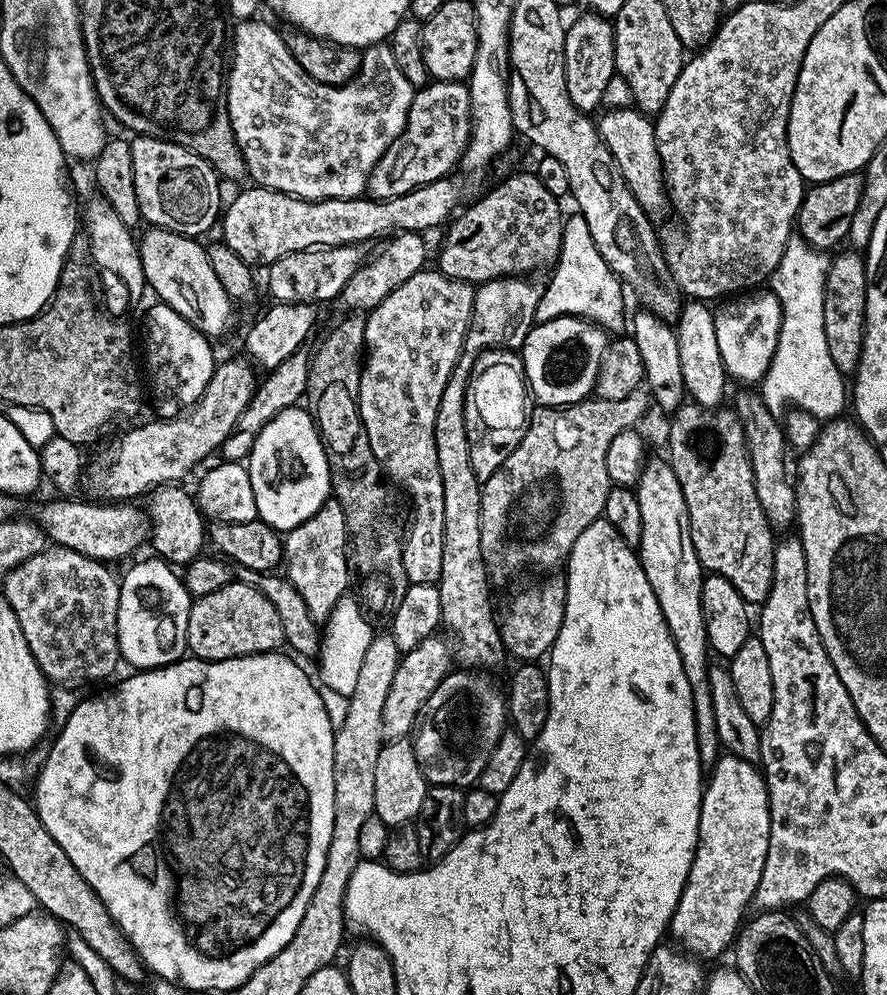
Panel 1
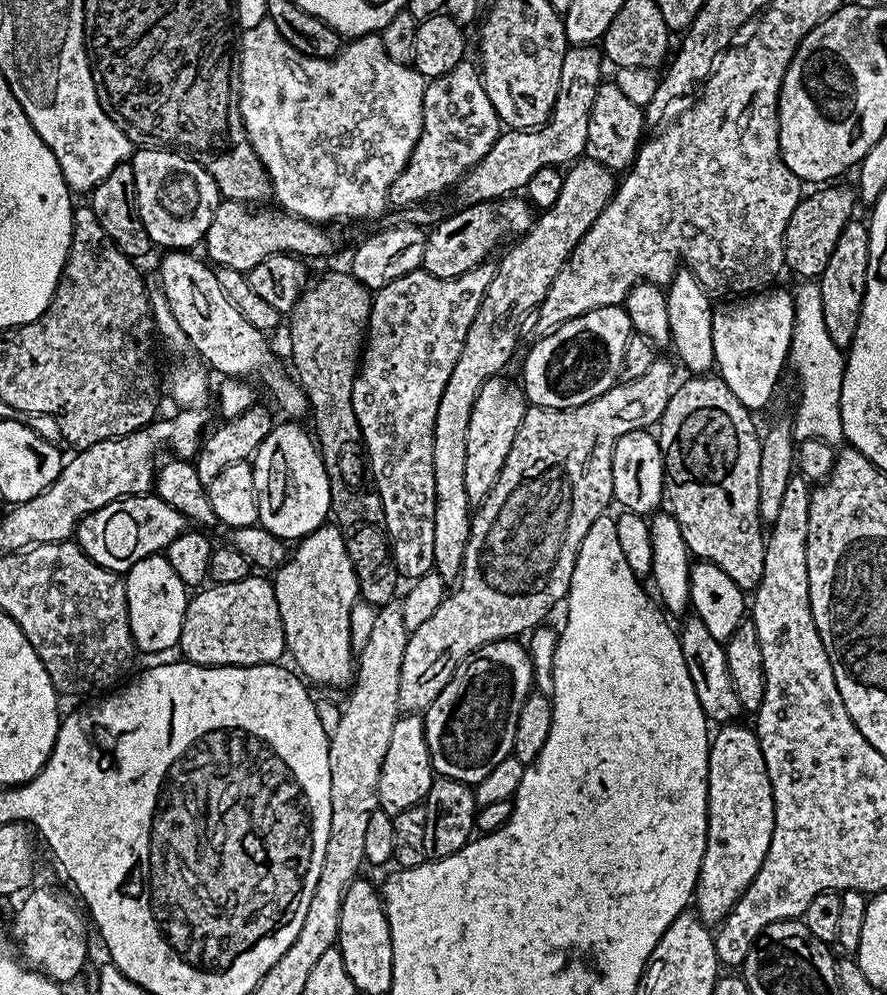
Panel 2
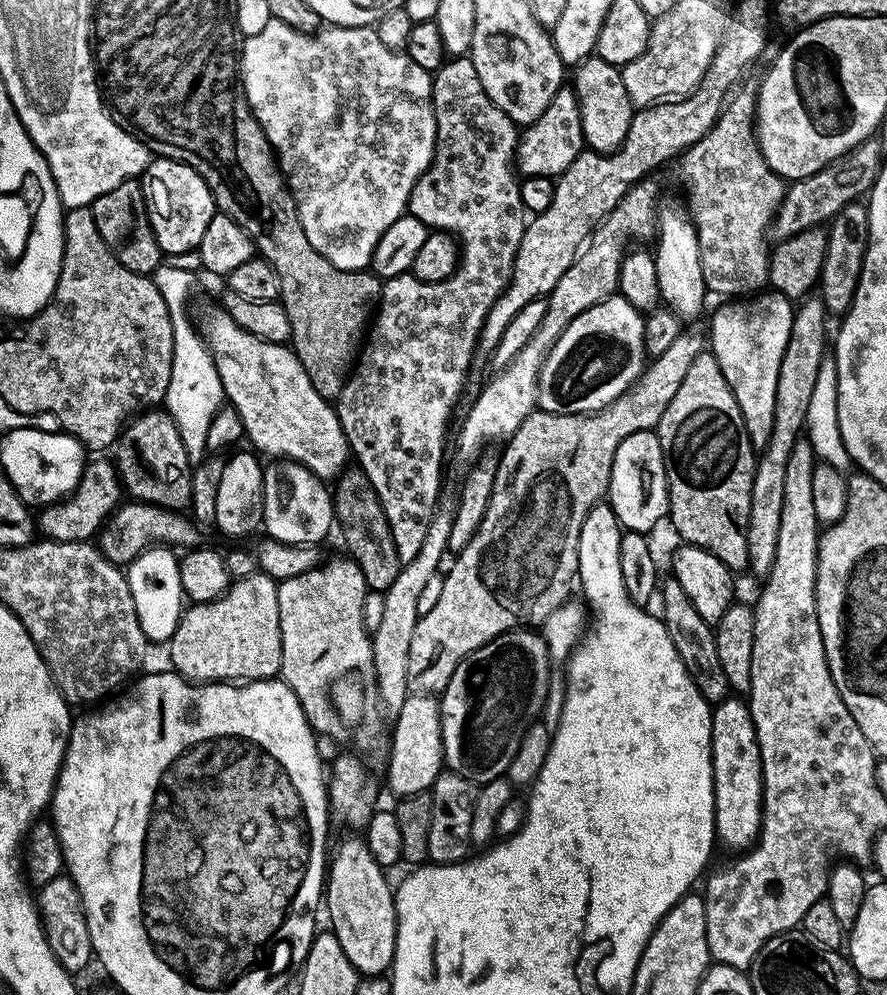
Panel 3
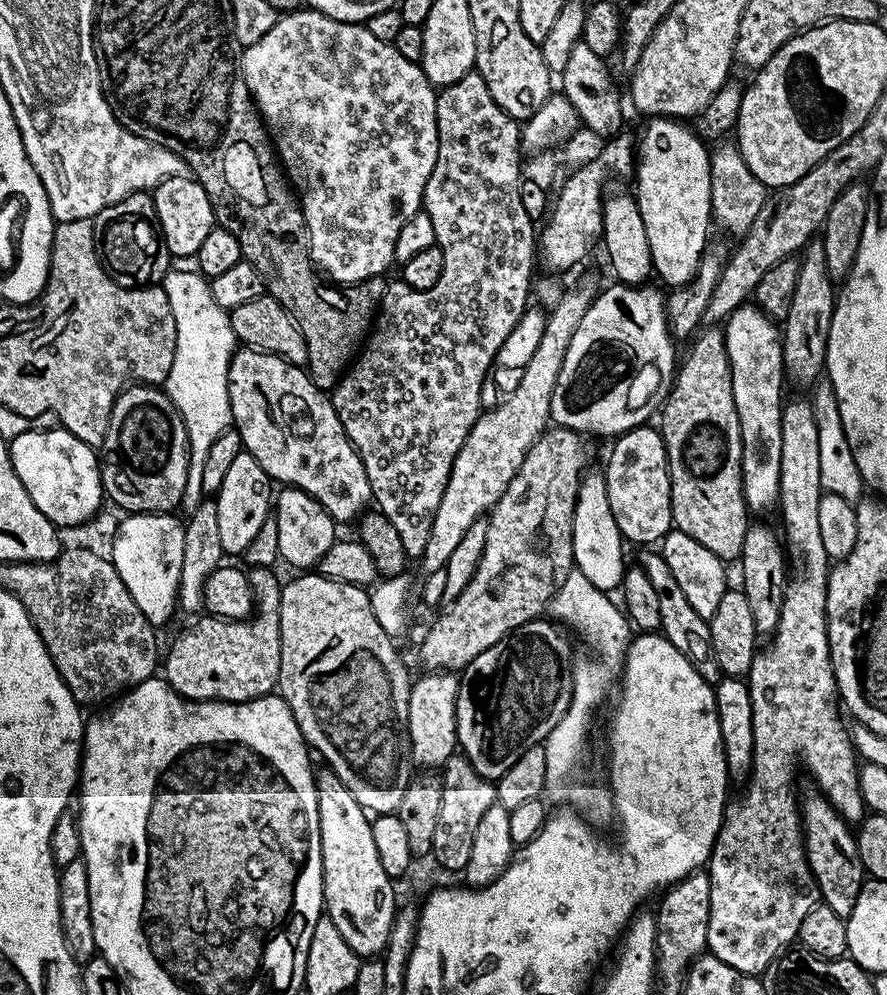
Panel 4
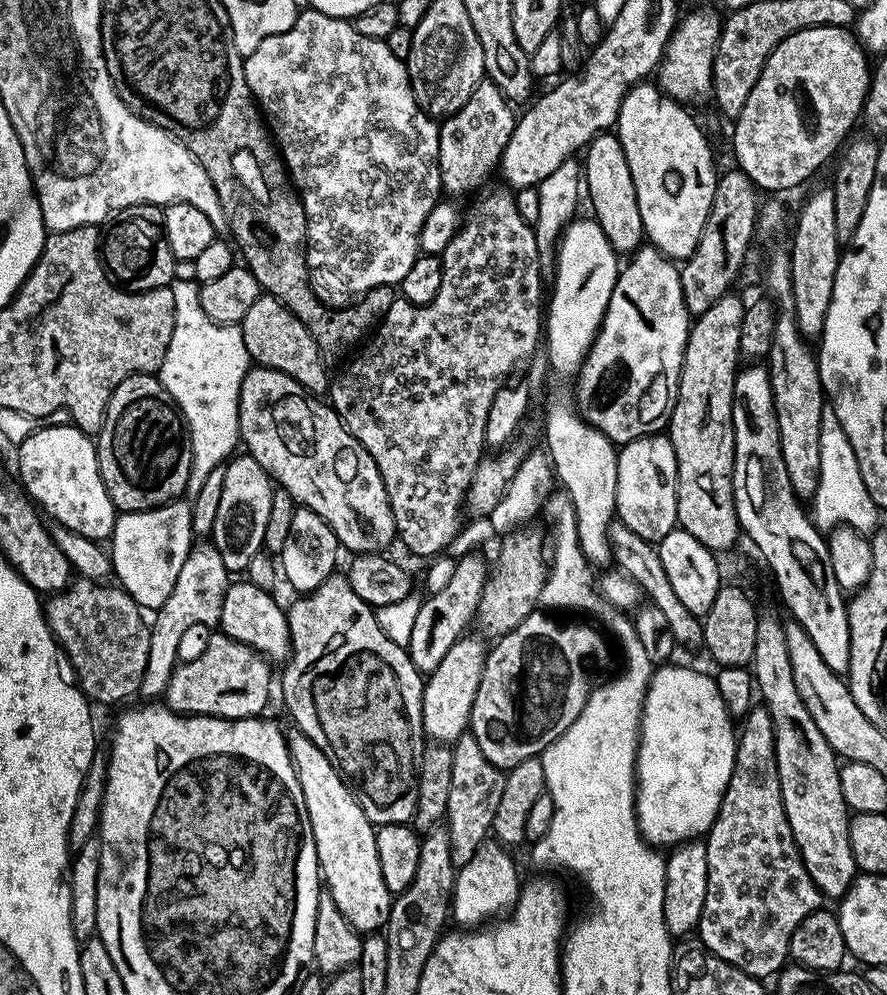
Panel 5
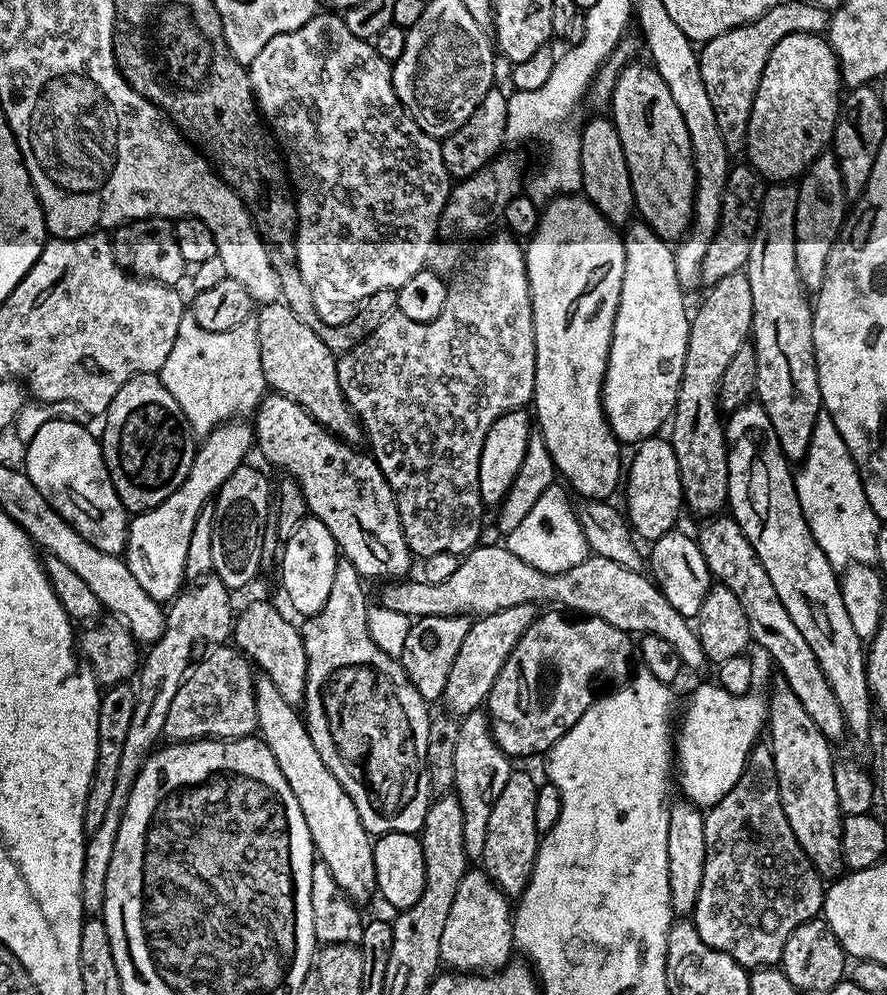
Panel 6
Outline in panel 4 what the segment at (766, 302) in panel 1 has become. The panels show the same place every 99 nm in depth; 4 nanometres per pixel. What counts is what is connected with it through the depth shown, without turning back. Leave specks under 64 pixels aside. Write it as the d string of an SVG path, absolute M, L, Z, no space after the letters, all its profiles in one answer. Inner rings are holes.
M755 303L743 304L734 310L722 325L726 354L730 358L732 371L732 393L734 406L738 410L738 426L742 430L742 486L744 501L753 513L764 512L767 508L775 509L780 498L780 471L782 470L782 418L780 410L782 399L780 391L786 385L784 374L784 355L782 354L781 329L777 321L767 312L757 308Z

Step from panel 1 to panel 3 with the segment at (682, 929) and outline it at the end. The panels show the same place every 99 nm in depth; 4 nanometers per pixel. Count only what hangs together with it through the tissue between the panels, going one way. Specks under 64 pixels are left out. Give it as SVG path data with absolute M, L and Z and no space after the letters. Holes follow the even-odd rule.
M743 699L721 700L712 708L712 777L714 778L717 841L721 845L724 843L728 848L747 850L753 847L760 839L760 823L764 817L764 775L758 734L754 730L754 718Z

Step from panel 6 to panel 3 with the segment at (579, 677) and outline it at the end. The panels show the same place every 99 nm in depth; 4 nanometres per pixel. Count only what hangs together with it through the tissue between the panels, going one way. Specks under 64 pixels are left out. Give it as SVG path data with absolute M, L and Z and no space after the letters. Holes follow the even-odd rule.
M513 630L495 636L456 667L439 697L440 737L447 771L457 772L476 786L501 779L507 773L510 762L514 762L514 754L518 754L518 746L522 746L522 738L529 726L541 719L540 711L548 700L548 655L548 642L539 631Z

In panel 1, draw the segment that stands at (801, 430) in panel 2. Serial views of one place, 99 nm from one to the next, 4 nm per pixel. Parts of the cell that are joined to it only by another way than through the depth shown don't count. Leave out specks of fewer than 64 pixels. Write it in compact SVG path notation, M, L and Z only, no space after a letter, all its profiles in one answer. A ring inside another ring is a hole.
M796 234L788 241L782 262L772 271L770 290L782 306L782 326L774 358L758 385L760 397L774 414L788 409L814 414L822 422L837 419L846 408L845 373L834 366L826 346L826 330L822 326L824 287L830 256L827 251L807 244Z

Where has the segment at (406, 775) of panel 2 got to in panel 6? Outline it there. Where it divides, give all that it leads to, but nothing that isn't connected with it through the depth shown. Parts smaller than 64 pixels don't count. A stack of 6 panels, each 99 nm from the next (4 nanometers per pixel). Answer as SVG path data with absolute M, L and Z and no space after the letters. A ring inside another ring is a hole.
M519 604L472 620L466 639L462 641L462 650L458 650L458 658L454 660L454 666L450 668L450 678L446 680L446 690L442 700L443 703L448 703L449 713L462 717L477 711L487 701L506 658L526 634L529 626L536 622L537 615L537 605Z

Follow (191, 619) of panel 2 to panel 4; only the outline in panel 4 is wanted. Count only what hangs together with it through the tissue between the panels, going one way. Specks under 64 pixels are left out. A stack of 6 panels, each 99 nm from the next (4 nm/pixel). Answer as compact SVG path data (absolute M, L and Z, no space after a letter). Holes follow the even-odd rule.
M253 568L248 572L248 581L252 587L254 597L254 611L247 620L223 620L217 616L201 615L193 628L188 628L172 644L172 649L168 652L168 657L162 660L162 676L168 681L168 685L173 690L183 696L186 700L225 700L231 704L253 700L259 696L269 695L279 685L280 682L280 607L282 606L282 580L275 576L272 568Z

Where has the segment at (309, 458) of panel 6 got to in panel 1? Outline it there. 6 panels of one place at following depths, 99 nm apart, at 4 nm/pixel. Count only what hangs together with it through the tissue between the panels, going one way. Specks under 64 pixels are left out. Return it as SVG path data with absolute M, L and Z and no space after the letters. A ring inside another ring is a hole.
M149 227L144 237L140 236L139 250L145 282L157 292L159 299L170 305L182 318L186 318L203 336L217 338L232 324L234 301L222 290L222 282L210 267L208 249L199 239L183 236L165 228Z

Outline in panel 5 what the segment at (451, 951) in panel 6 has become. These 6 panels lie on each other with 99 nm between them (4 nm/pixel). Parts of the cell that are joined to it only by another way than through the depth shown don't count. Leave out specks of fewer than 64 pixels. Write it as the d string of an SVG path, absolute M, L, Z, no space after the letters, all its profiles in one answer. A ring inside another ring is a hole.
M486 839L482 846L478 846L474 858L470 858L470 862L457 871L450 916L453 921L460 923L457 925L461 929L472 930L495 921L501 914L507 913L520 897L522 879L516 873L516 864L508 852L511 851L499 840Z

